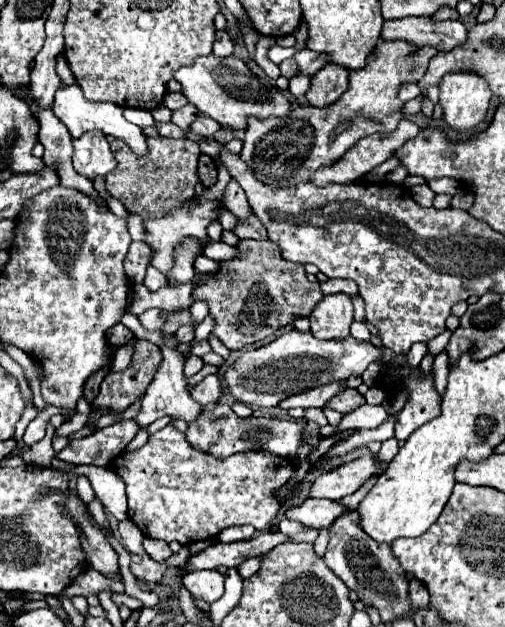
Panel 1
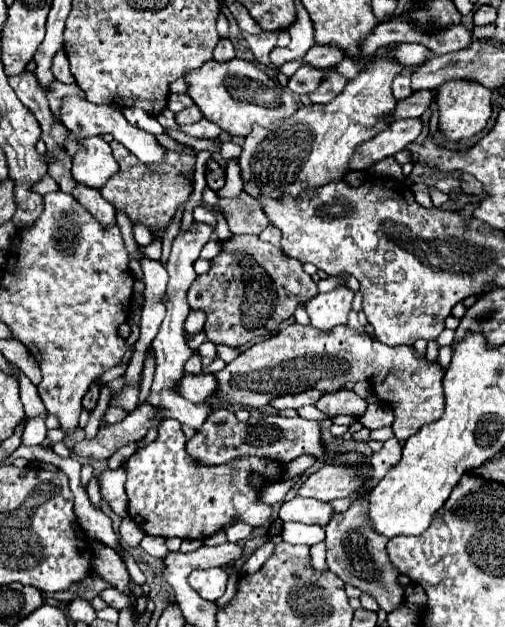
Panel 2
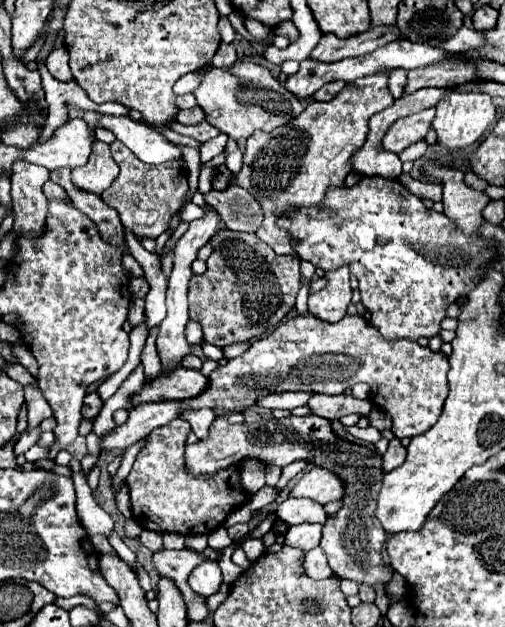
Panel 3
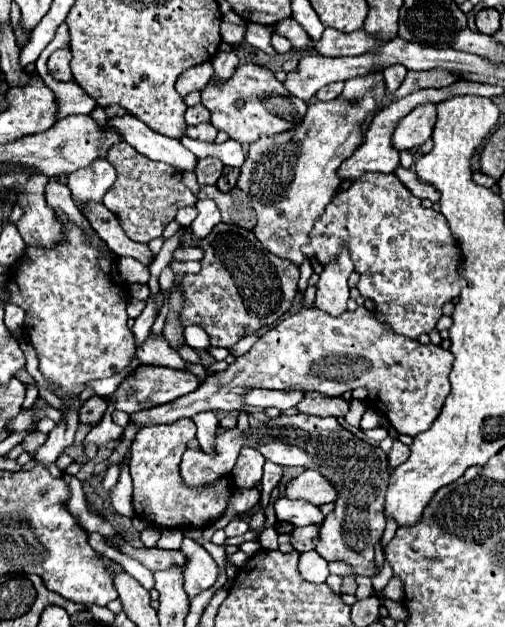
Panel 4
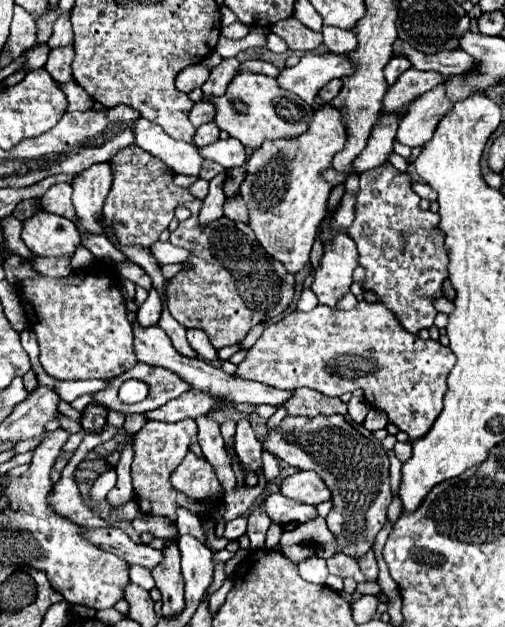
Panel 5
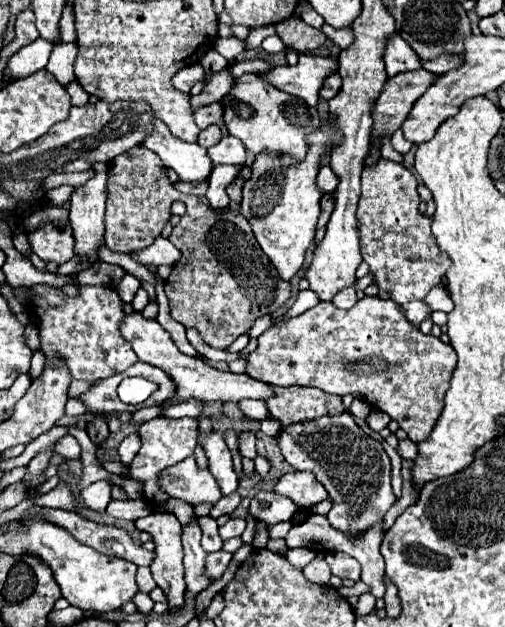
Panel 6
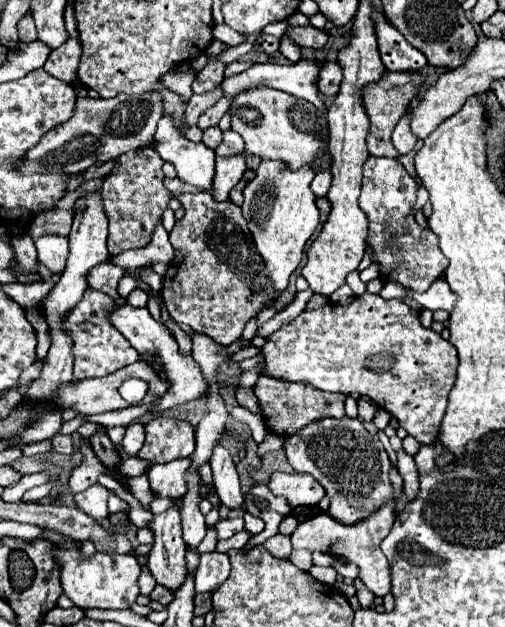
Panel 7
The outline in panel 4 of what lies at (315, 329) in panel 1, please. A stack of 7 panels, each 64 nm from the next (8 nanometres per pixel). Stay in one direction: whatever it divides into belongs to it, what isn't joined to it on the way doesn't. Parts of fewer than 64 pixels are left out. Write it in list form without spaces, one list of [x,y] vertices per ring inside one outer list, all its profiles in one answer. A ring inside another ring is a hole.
[[[340,252],[340,260],[330,262],[318,280],[318,292],[314,298],[314,308],[328,312],[330,316],[340,316],[346,310],[346,302],[350,298],[348,276],[354,270],[354,264],[348,252]]]

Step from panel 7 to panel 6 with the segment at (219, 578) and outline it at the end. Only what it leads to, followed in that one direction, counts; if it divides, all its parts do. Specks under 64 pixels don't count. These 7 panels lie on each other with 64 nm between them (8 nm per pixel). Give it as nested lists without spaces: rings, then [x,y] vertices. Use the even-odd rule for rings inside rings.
[[[224,550],[208,554],[208,560],[206,560],[206,574],[208,574],[208,578],[210,580],[218,580],[224,574],[224,570],[226,570],[230,560],[232,560],[232,554],[224,552]]]

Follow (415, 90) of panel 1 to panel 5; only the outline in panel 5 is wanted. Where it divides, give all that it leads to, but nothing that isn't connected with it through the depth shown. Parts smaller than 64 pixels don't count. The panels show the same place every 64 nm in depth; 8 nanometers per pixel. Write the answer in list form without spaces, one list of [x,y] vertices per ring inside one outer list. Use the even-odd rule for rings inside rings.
[[[392,56],[392,60],[386,64],[386,68],[384,68],[384,76],[386,76],[386,82],[388,82],[388,86],[392,86],[398,78],[400,78],[400,74],[404,72],[404,70],[408,70],[410,68],[410,62],[406,60],[406,58],[402,58],[402,56]]]

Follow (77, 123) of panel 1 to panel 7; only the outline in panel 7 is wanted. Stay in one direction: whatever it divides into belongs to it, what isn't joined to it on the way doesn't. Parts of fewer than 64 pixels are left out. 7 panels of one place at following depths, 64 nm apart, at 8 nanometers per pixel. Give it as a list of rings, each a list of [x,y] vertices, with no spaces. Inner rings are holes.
[[[164,116],[154,136],[154,150],[164,162],[170,162],[178,178],[192,186],[210,190],[214,178],[214,152],[204,144],[186,140],[172,126],[170,116]]]

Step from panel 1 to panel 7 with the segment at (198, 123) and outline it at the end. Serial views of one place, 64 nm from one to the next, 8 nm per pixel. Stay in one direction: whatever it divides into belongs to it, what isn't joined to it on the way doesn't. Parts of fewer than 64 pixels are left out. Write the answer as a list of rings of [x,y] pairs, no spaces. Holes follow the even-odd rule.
[[[212,126],[212,128],[204,130],[202,142],[204,142],[208,148],[216,148],[216,146],[222,142],[222,130],[220,130],[218,126]]]

